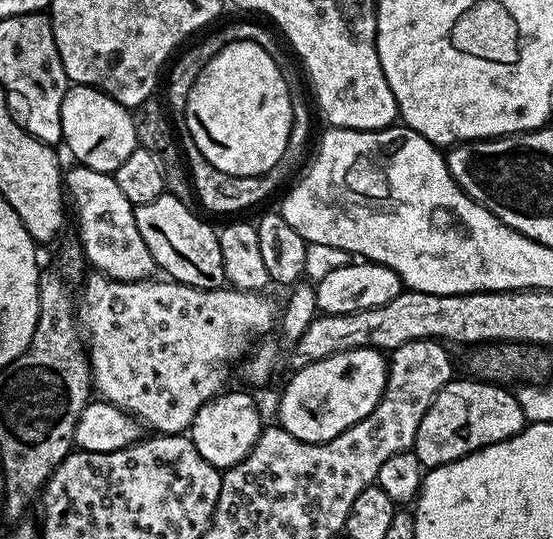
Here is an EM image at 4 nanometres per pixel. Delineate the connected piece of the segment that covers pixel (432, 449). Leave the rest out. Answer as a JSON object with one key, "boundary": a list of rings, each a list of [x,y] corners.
{"boundary":[[[453,379],[449,381],[446,387],[442,387],[442,391],[438,391],[438,395],[430,403],[426,415],[422,415],[422,423],[418,423],[418,435],[416,436],[414,451],[425,467],[445,465],[451,461],[456,461],[474,451],[485,449],[487,445],[505,441],[507,437],[518,435],[524,430],[526,418],[516,394],[511,388],[490,381],[467,380]]]}

